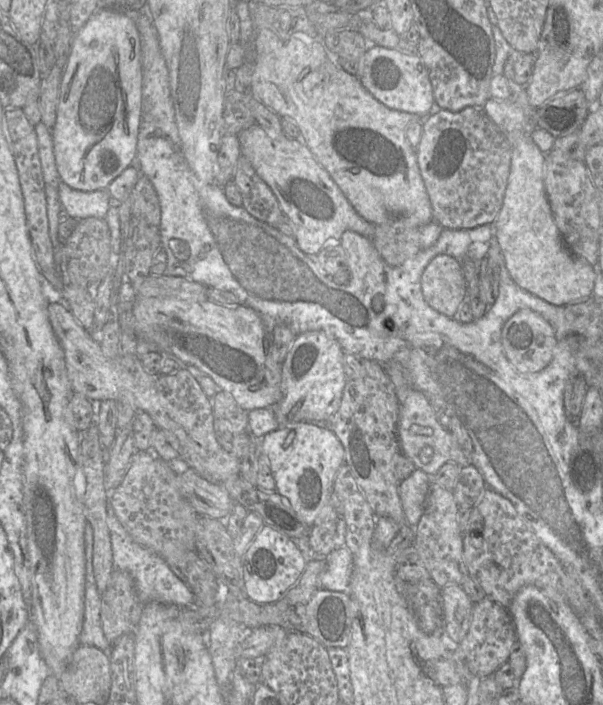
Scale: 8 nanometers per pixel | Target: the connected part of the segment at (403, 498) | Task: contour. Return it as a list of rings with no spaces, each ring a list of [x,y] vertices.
[[[420,469],[400,482],[399,496],[407,524],[418,524],[424,510],[432,478]]]

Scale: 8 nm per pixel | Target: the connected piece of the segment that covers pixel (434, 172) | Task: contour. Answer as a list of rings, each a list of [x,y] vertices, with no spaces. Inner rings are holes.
[[[466,107],[458,112],[434,109],[422,120],[422,126],[421,140],[415,151],[434,220],[448,229],[493,225],[503,203],[510,173],[512,146],[506,136],[487,116],[483,107]]]

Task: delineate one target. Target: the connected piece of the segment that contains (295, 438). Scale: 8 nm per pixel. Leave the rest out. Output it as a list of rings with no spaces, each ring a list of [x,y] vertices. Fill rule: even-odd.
[[[296,422],[296,423],[290,423],[290,424],[280,424],[280,425],[285,425],[285,428],[278,428],[277,430],[270,432],[266,434],[260,443],[261,451],[262,453],[267,457],[270,468],[272,471],[272,474],[275,479],[276,483],[276,491],[283,497],[285,497],[295,513],[298,515],[298,517],[302,520],[302,522],[307,525],[308,527],[311,527],[317,518],[318,514],[322,510],[322,508],[325,506],[327,501],[330,498],[333,488],[333,481],[335,474],[338,470],[338,468],[345,462],[345,453],[344,453],[344,448],[341,442],[338,440],[338,438],[335,436],[334,432],[331,430],[330,427],[328,427],[328,422],[321,424],[321,423],[310,423],[310,422]]]

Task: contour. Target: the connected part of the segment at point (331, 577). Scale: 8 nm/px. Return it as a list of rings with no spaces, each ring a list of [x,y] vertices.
[[[343,546],[325,558],[326,567],[319,578],[320,589],[349,592],[354,571],[353,555]]]

